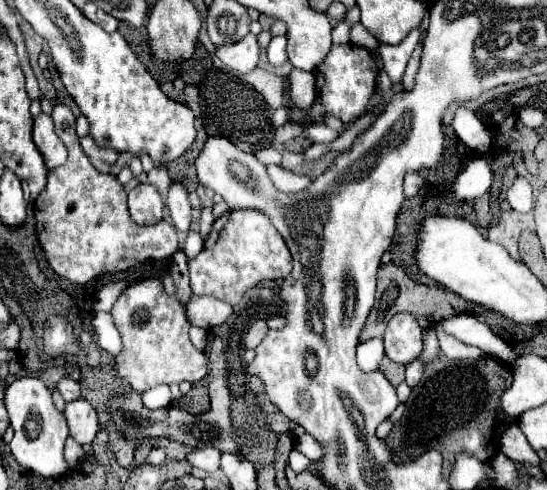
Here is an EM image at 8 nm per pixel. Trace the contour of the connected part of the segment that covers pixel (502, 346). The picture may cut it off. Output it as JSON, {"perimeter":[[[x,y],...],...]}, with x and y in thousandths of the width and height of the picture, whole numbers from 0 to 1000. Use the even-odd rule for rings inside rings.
{"perimeter":[[[843,639],[839,647],[814,647],[799,663],[814,680],[821,680],[821,684],[828,684],[828,688],[857,700],[857,704],[868,704],[868,708],[883,712],[898,729],[909,729],[909,733],[927,737],[927,741],[938,741],[945,733],[945,724],[938,720],[938,712],[916,688],[909,688],[894,671],[894,663],[879,659],[865,643]]]}

